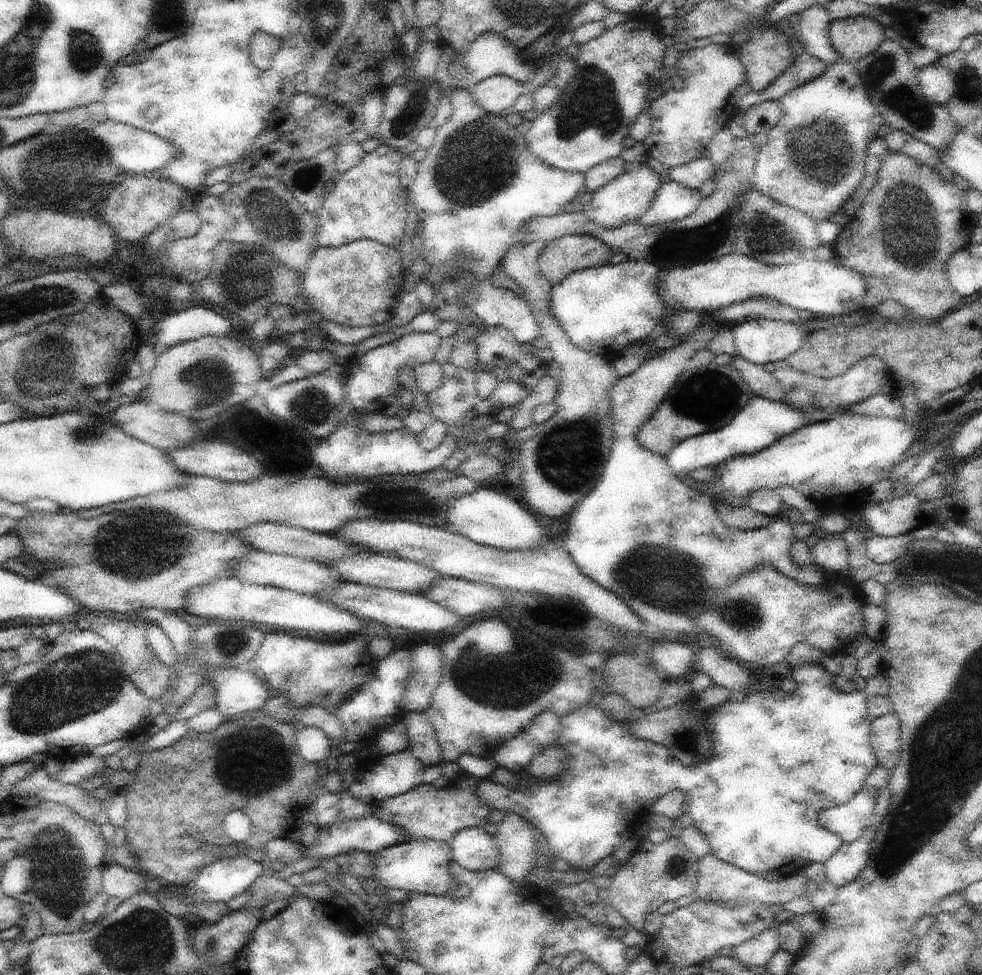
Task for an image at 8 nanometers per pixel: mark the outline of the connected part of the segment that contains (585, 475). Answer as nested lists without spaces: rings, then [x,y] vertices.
[[[544,238],[535,239],[533,243],[518,241],[508,249],[500,264],[503,265],[505,273],[522,288],[524,298],[528,300],[531,313],[539,326],[540,336],[546,338],[547,344],[553,352],[552,359],[561,368],[562,379],[555,398],[556,412],[546,422],[538,425],[535,436],[517,444],[521,452],[521,484],[524,486],[524,492],[526,492],[526,498],[528,498],[530,506],[536,512],[540,512],[542,516],[560,518],[560,516],[574,511],[580,501],[584,500],[584,496],[596,486],[596,480],[600,478],[600,472],[605,469],[606,461],[613,447],[615,432],[615,414],[611,405],[611,390],[621,378],[611,365],[610,357],[595,355],[574,346],[564,329],[549,311],[553,285],[548,282],[548,279],[539,269],[539,256],[545,245]]]

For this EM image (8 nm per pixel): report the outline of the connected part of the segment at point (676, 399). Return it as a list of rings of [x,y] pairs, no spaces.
[[[711,362],[705,366],[690,367],[686,369],[678,378],[677,383],[671,391],[663,398],[656,412],[637,430],[636,438],[646,450],[651,450],[657,455],[667,458],[667,456],[684,440],[690,437],[720,430],[740,412],[745,404],[754,396],[747,382],[740,376],[739,371],[734,370],[732,365],[717,365]]]

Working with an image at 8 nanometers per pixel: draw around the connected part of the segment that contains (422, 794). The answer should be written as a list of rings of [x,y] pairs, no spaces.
[[[459,773],[446,788],[435,788],[433,783],[422,783],[403,795],[386,799],[373,809],[373,816],[386,823],[397,825],[405,831],[403,842],[433,840],[450,843],[466,827],[480,827],[488,823],[492,809],[479,800],[476,790],[482,779],[467,773]]]

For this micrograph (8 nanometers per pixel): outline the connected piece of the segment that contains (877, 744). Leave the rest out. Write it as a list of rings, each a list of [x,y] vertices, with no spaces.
[[[895,712],[871,721],[871,745],[877,764],[891,770],[898,764],[901,751],[900,721]]]

